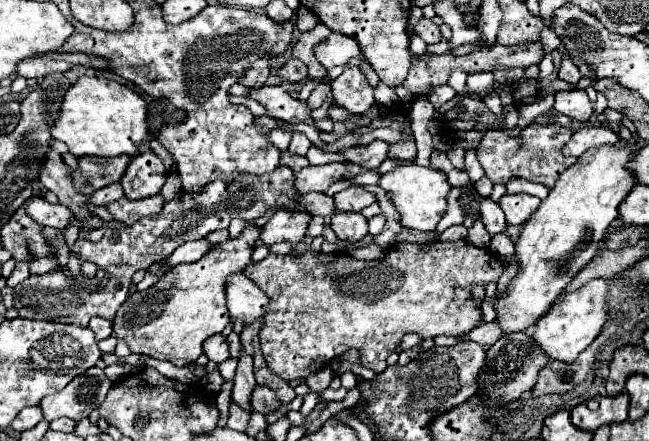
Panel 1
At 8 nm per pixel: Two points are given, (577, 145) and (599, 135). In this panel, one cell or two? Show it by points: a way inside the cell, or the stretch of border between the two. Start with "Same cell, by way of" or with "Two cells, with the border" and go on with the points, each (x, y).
Same cell, by way of (588, 140)

